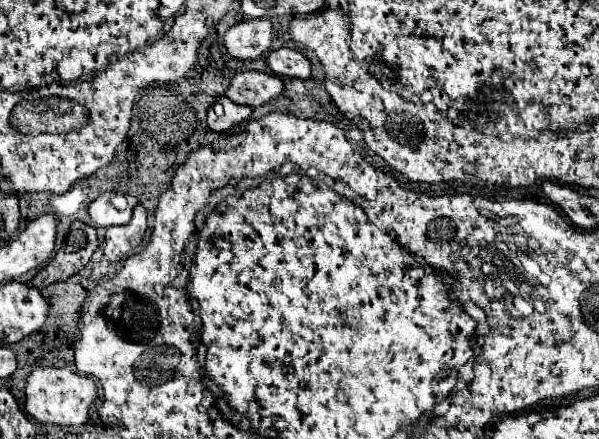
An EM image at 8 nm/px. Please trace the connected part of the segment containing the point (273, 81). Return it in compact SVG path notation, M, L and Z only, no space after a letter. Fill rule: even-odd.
M239 71L231 81L227 97L239 105L259 107L279 97L285 91L285 83L277 75L261 71Z

